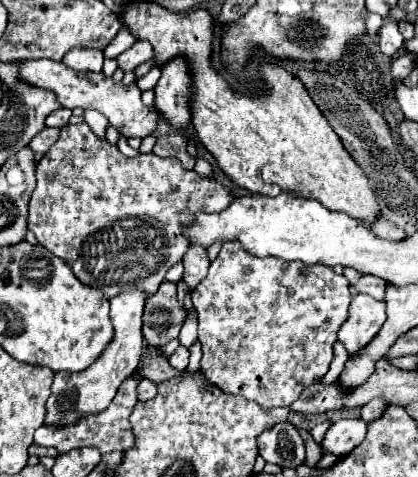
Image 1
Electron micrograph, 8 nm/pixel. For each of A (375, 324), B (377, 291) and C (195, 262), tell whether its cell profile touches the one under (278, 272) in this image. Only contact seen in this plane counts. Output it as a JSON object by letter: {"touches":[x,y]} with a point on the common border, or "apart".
{"A":{"touches":[346,318]},"B":{"touches":[347,280]},"C":{"touches":[203,278]}}

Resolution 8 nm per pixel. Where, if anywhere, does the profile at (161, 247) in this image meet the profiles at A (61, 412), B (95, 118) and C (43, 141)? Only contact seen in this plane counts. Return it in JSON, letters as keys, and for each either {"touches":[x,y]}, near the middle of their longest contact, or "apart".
{"A":{"touches":[129,290]},"B":{"touches":[94,131]},"C":{"touches":[52,143]}}

